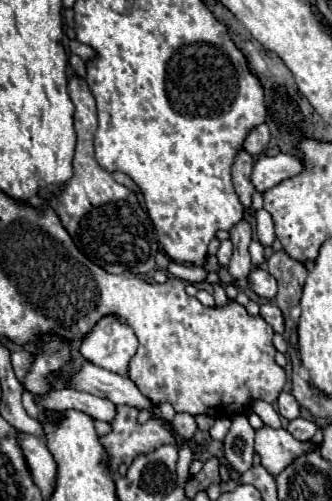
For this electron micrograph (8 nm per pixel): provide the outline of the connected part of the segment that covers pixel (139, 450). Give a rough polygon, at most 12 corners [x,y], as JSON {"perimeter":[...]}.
{"perimeter":[[119,405],[111,431],[99,435],[115,475],[161,445],[177,445],[159,417],[139,423],[137,407]]}

